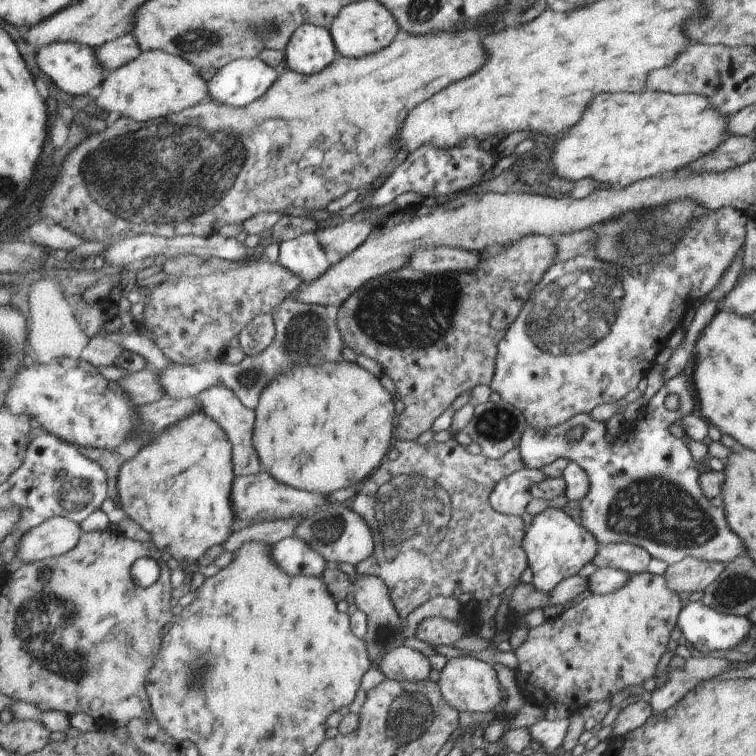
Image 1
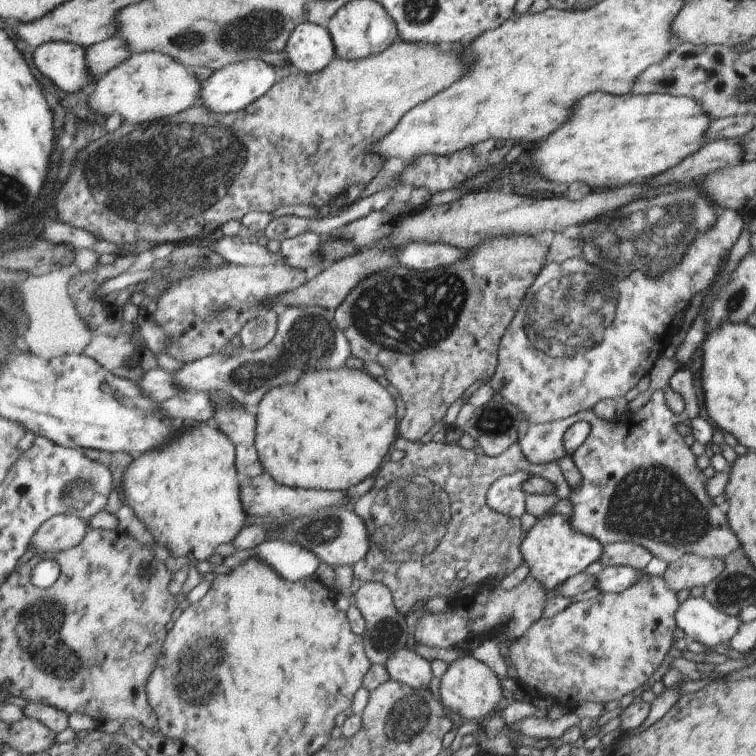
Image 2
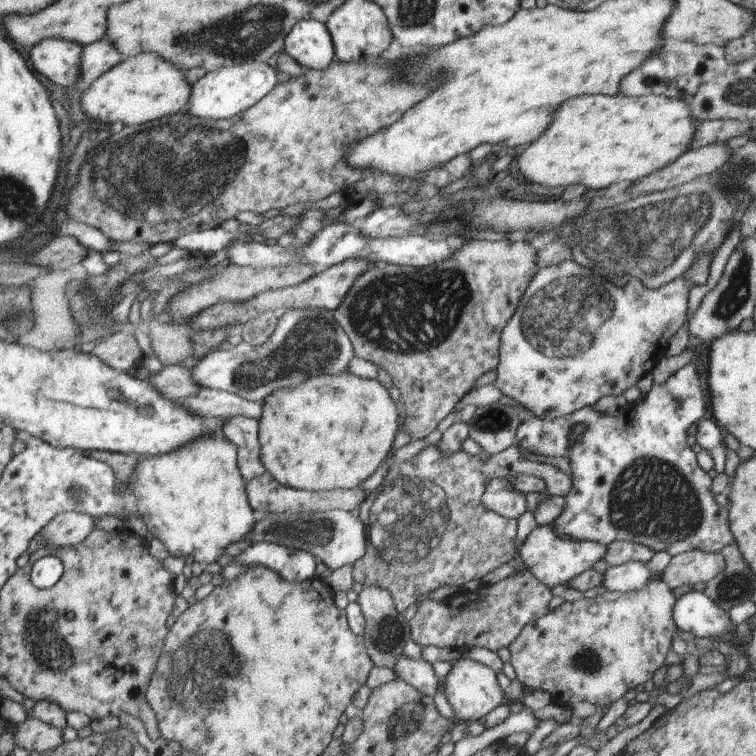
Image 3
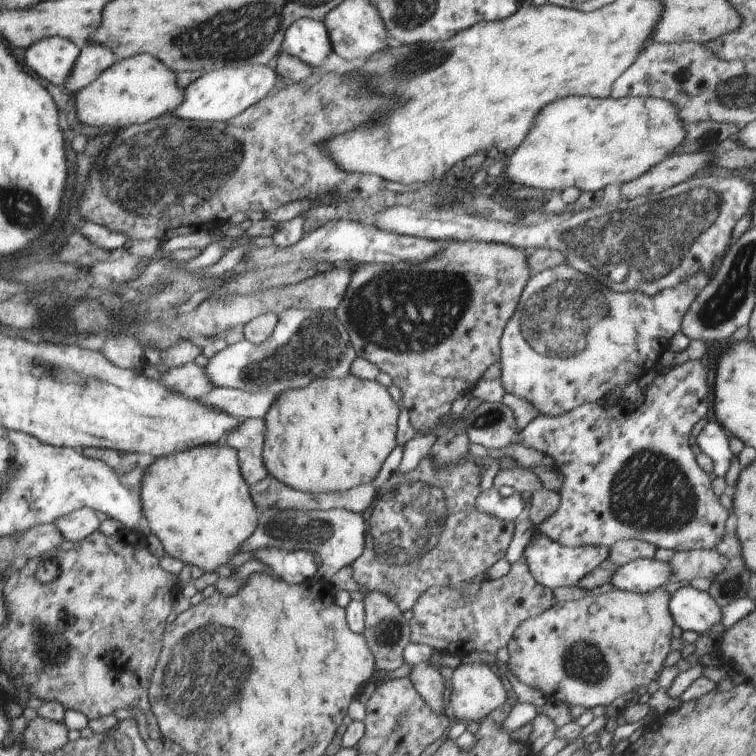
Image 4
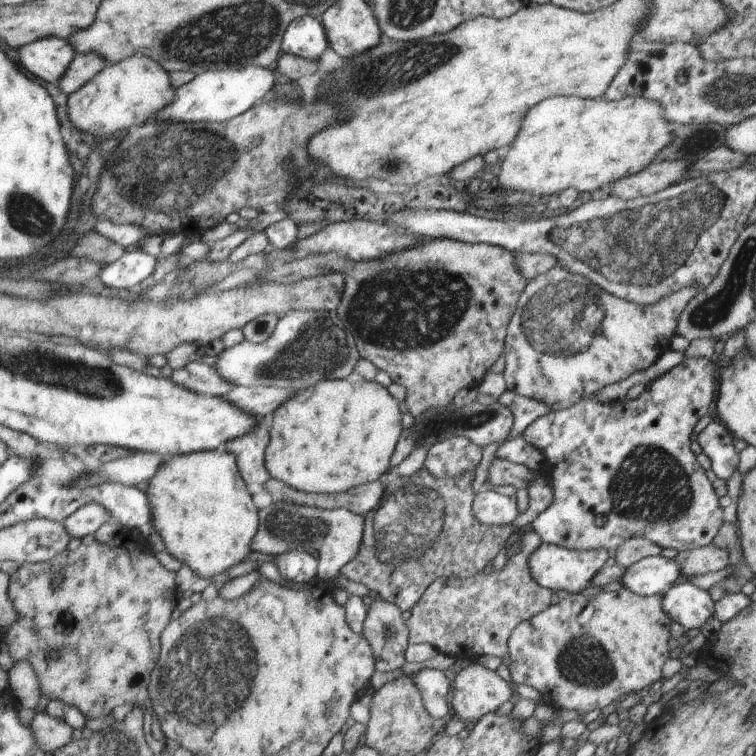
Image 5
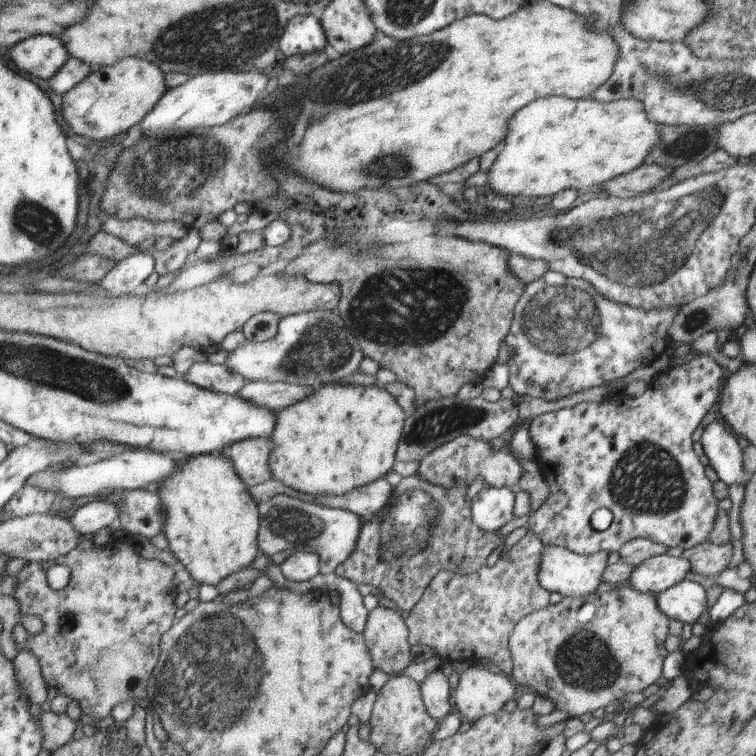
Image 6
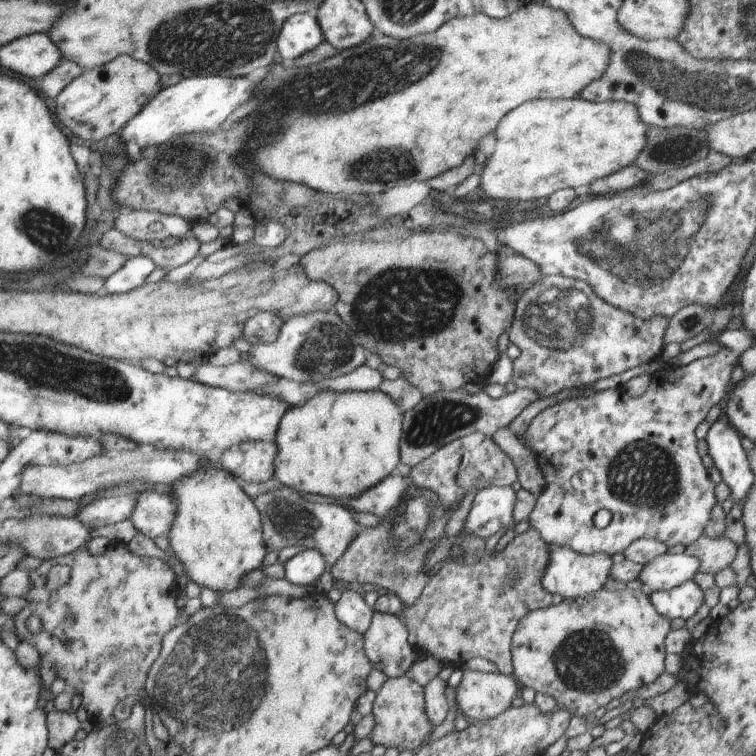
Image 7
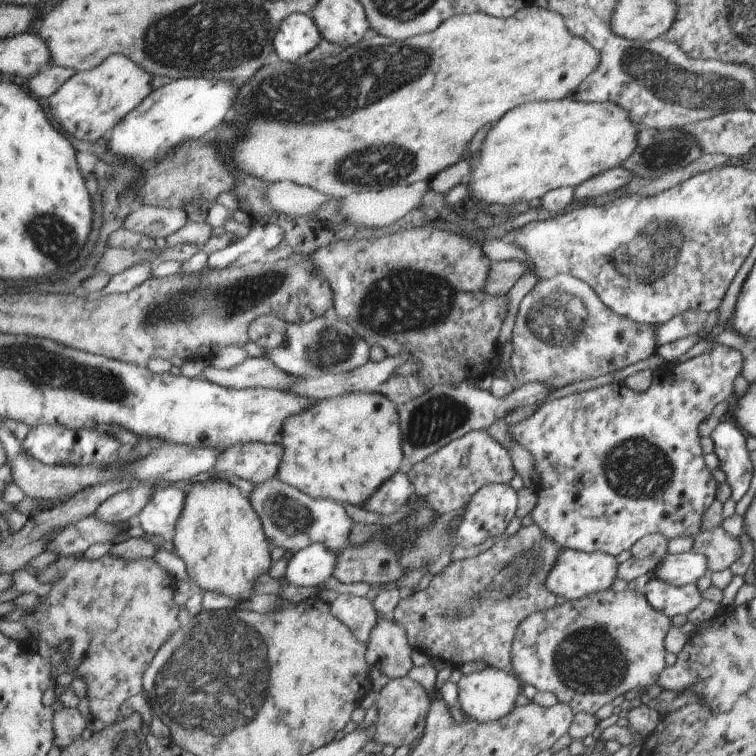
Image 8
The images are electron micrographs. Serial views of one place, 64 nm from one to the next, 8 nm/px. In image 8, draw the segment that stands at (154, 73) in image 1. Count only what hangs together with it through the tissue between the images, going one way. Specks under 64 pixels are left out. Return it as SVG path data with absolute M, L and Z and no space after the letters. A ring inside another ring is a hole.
M127 53L111 56L91 71L77 72L49 101L56 122L90 143L106 138L151 94L153 74Z

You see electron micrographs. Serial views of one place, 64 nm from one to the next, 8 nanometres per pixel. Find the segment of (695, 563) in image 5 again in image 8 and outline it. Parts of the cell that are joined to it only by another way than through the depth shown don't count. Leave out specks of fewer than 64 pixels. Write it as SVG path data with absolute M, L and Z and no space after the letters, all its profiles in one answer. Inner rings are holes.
M722 526L713 531L704 527L702 532L694 537L691 551L706 557L709 573L730 568L743 552L740 541L729 535Z

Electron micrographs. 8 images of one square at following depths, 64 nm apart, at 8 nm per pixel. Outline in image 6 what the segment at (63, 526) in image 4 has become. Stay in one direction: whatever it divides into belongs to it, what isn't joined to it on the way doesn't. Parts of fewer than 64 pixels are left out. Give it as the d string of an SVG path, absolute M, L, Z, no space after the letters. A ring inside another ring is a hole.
M108 498L79 507L70 520L80 535L88 536L112 526L112 522L120 516L119 506Z

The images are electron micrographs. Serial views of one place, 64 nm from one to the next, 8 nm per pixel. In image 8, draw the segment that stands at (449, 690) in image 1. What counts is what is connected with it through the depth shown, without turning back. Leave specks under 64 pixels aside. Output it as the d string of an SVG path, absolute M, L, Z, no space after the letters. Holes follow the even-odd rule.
M488 666L483 671L463 674L457 684L457 689L459 715L467 720L487 723L502 719L503 716L514 710L516 696L520 692L520 682L516 680L514 674L508 674L503 669Z

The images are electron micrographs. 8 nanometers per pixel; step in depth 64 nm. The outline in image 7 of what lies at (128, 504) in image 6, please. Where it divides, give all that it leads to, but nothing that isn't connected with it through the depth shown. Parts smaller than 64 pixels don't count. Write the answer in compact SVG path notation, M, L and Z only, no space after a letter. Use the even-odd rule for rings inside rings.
M158 487L139 494L130 520L139 532L154 540L158 536L168 537L175 512L171 492L167 487Z

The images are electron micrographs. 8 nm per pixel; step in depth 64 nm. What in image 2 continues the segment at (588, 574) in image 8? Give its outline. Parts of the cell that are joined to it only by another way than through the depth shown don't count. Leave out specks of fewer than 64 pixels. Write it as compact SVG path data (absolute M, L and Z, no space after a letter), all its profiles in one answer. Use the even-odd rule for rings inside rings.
M558 513L539 517L523 542L523 555L530 568L529 574L549 593L562 586L571 576L582 573L586 566L599 560L602 554L603 545L596 537L572 529L568 518Z

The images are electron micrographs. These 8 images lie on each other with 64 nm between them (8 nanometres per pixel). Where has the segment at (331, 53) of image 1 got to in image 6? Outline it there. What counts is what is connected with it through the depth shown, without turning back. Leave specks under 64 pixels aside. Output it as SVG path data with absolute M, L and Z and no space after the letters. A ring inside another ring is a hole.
M300 15L290 20L280 42L281 58L308 55L324 50L327 35L322 21L315 15Z

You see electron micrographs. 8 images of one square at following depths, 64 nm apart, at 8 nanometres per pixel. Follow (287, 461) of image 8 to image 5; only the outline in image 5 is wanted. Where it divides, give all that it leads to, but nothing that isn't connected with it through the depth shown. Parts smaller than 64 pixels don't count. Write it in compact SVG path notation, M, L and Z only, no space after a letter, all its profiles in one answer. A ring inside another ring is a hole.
M328 379L312 388L295 392L268 418L269 443L265 452L267 471L272 478L305 493L336 494L350 491L359 485L378 481L388 470L394 446L402 432L402 412L398 402L388 394L386 387L366 379L350 382L346 379Z

